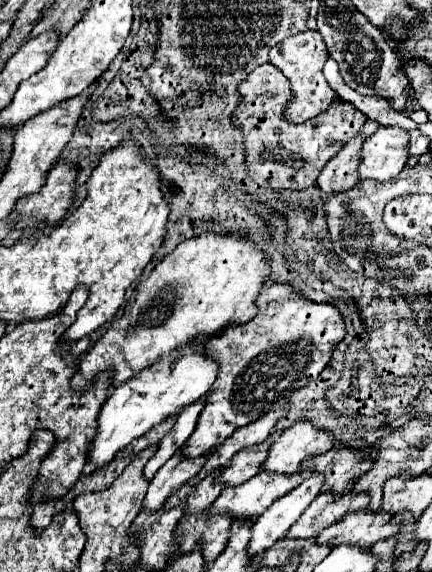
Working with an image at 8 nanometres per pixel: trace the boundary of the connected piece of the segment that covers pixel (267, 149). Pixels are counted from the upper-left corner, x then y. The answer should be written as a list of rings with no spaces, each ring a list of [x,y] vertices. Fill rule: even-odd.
[[[269,62],[257,66],[237,84],[241,100],[233,112],[231,124],[245,138],[245,170],[257,186],[273,190],[305,190],[317,184],[323,166],[361,132],[367,116],[351,102],[335,98],[323,114],[303,124],[289,124],[283,120],[285,86],[287,80],[277,66]]]

